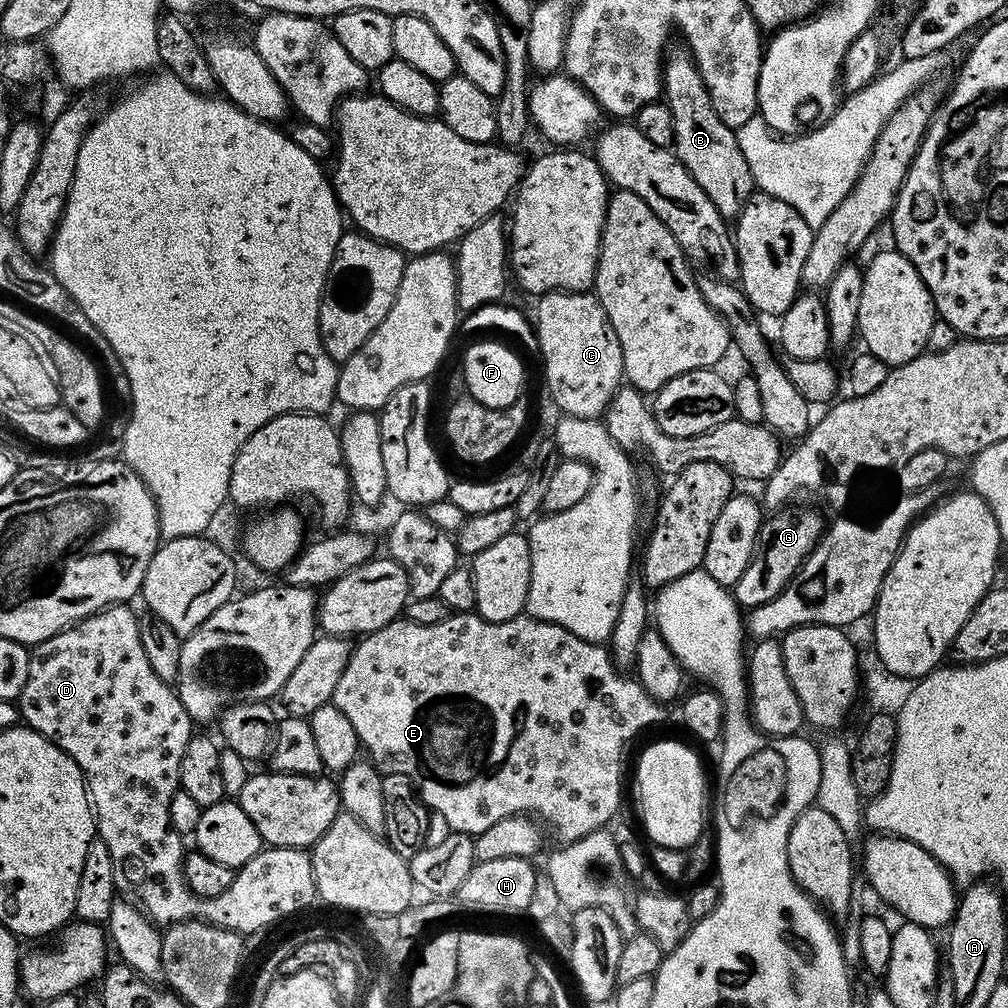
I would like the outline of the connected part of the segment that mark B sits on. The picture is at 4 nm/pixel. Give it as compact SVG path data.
M673 43L663 55L663 99L670 106L670 114L674 114L674 130L676 157L686 166L688 173L710 194L710 202L718 206L718 214L732 222L740 215L746 202L754 194L754 185L750 166L746 166L746 158L742 158L742 150L738 150L738 138L735 131L719 117L714 110L711 96L707 92L706 82L696 65L696 58L691 48L683 43Z

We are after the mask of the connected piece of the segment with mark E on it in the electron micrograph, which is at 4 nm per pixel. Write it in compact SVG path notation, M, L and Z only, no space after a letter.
M475 611L449 614L442 622L437 622L434 626L418 626L418 622L410 622L407 618L397 618L386 626L382 626L382 630L369 632L367 636L363 637L353 647L350 662L346 666L346 670L342 670L342 679L338 682L338 690L334 690L334 694L332 695L332 703L338 706L338 710L342 710L342 714L346 714L346 718L350 718L350 723L354 726L354 730L358 734L363 751L365 753L369 752L372 755L369 756L371 763L375 764L381 773L384 774L406 774L406 778L410 778L412 785L416 787L416 791L420 799L423 800L425 808L431 810L435 815L437 812L449 824L447 827L451 831L465 832L466 835L475 838L481 836L486 830L490 830L490 826L494 826L494 822L509 820L510 817L521 814L535 814L537 817L545 816L552 823L552 828L556 831L557 838L560 839L558 841L564 844L573 843L575 840L582 839L584 835L603 829L605 826L613 823L612 815L620 808L620 783L624 780L624 751L627 750L628 743L643 728L648 728L655 720L662 719L664 710L666 710L665 705L652 698L636 678L632 676L628 677L628 674L625 674L621 669L616 667L616 663L612 660L611 651L604 644L592 644L589 640L578 638L578 634L574 634L562 626L551 624L545 620L536 620L533 616L527 614L521 614L510 618L506 622L498 622L495 624L494 622L484 620L480 616L477 616Z

